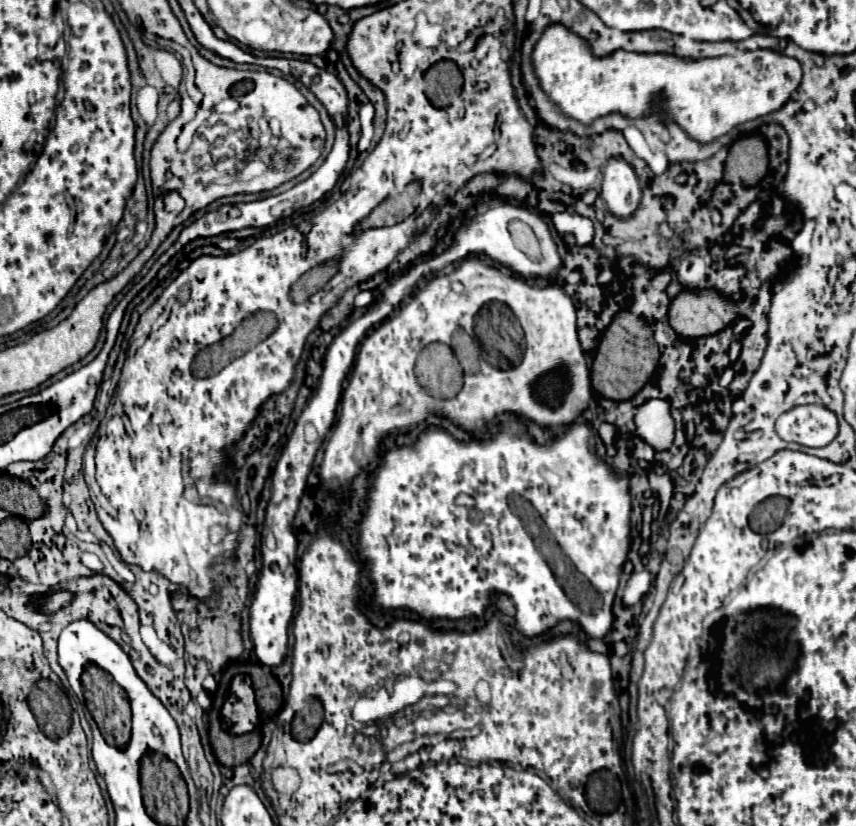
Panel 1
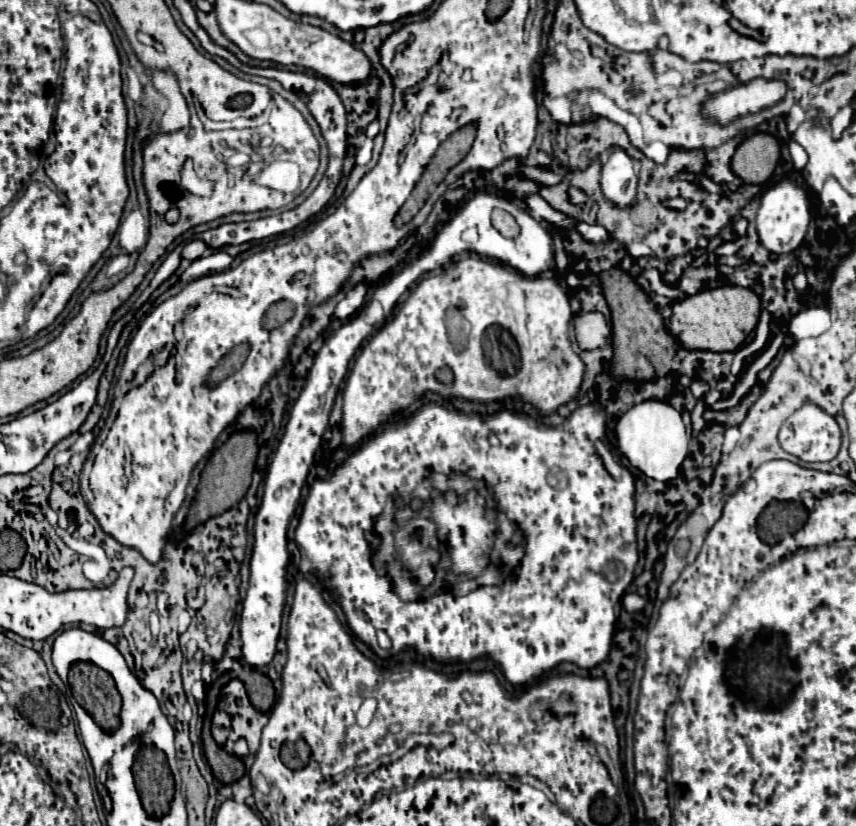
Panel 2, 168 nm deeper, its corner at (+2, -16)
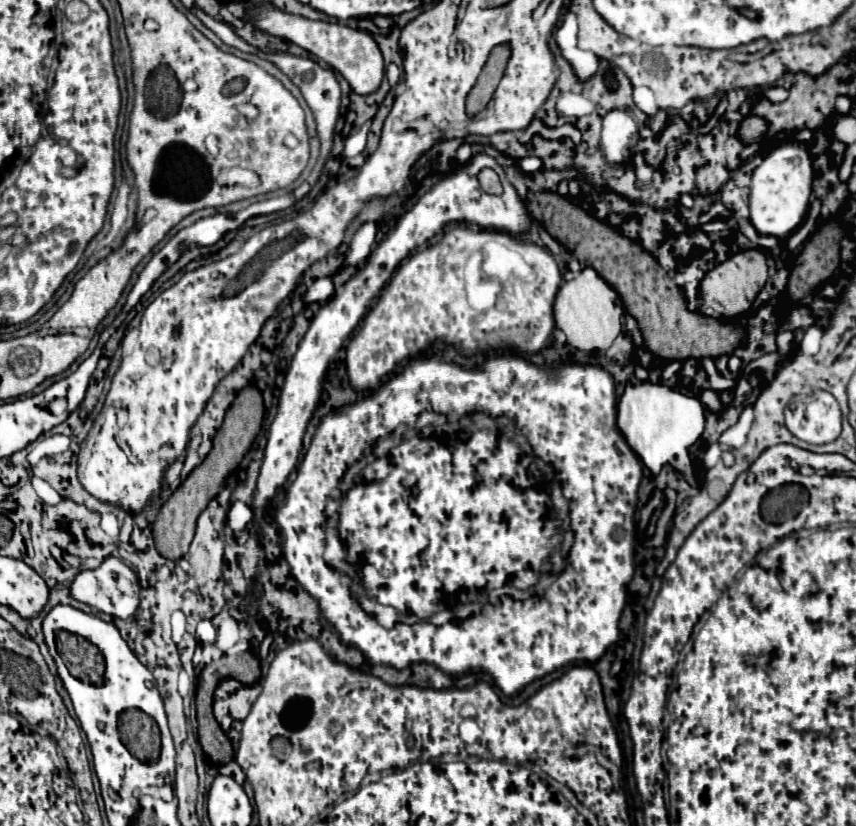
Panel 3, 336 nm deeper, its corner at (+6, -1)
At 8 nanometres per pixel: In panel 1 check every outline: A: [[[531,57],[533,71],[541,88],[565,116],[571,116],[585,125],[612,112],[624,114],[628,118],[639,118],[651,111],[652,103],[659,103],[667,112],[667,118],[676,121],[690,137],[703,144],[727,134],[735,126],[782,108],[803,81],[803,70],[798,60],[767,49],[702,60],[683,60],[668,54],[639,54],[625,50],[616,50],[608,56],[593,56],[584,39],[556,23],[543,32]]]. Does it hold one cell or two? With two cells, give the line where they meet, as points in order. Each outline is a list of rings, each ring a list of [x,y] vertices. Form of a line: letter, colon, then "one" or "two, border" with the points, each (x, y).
A: one

